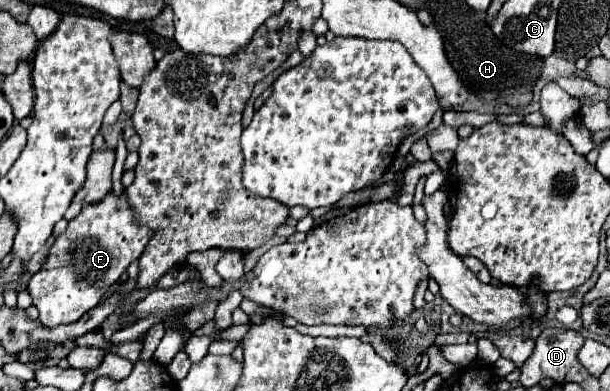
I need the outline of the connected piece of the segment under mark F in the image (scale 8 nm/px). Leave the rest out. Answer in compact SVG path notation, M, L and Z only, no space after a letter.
M109 193L103 201L85 205L85 209L69 221L65 233L55 239L39 273L29 279L27 291L39 311L41 325L51 329L75 323L101 303L105 291L109 291L127 267L141 257L151 237L153 229L137 225L125 193L119 197Z

